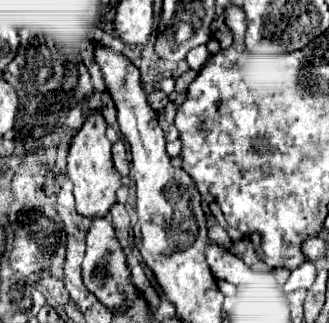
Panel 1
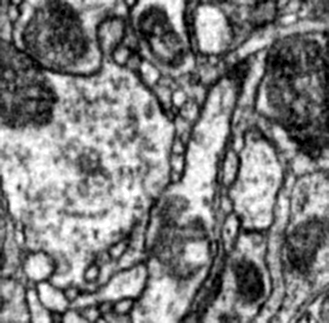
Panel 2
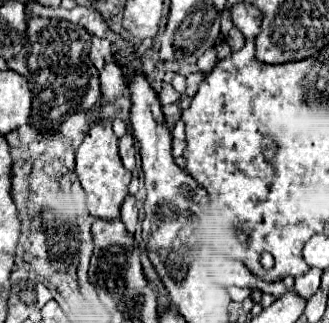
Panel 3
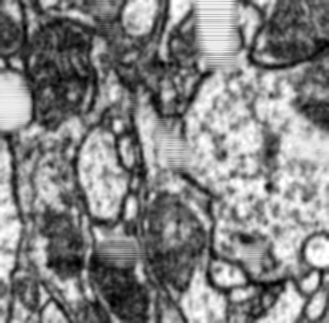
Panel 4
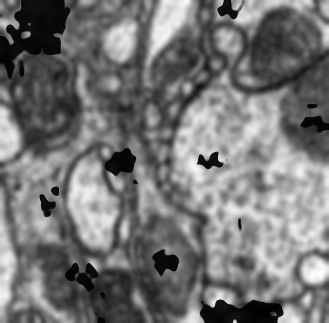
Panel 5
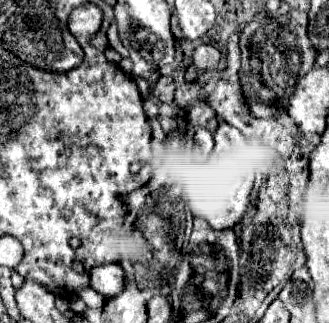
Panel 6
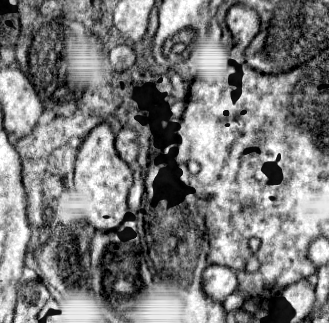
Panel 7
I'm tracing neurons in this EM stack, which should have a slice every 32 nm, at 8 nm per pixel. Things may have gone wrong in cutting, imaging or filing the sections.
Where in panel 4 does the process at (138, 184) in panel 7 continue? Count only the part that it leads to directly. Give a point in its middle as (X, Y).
(131, 206)

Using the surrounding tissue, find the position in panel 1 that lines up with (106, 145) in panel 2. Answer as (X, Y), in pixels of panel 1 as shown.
(241, 130)

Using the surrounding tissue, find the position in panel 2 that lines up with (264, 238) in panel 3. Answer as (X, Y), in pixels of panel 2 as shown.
(94, 252)

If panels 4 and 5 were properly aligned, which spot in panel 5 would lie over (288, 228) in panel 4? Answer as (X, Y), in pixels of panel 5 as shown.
(281, 248)

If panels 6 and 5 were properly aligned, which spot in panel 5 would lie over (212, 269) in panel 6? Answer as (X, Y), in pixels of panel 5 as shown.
(111, 296)

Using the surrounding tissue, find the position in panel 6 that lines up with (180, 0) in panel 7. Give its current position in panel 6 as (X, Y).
(148, 0)

